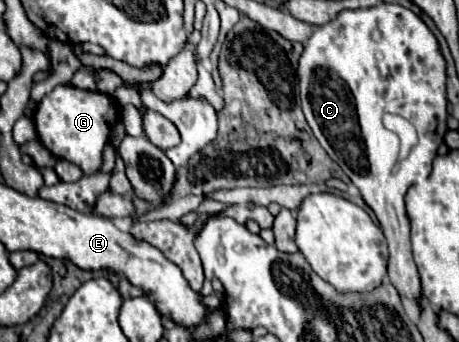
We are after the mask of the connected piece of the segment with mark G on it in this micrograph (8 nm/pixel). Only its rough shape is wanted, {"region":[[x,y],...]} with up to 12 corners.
{"region":[[57,85],[33,121],[53,157],[101,173],[121,105]]}

